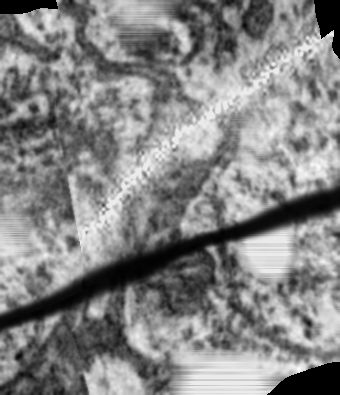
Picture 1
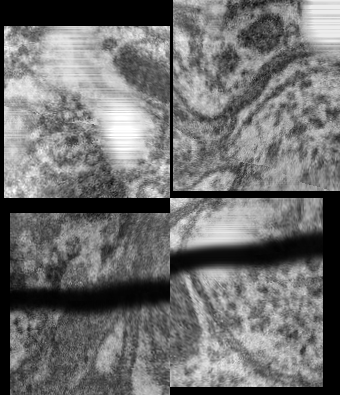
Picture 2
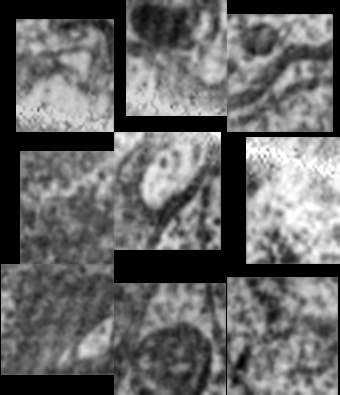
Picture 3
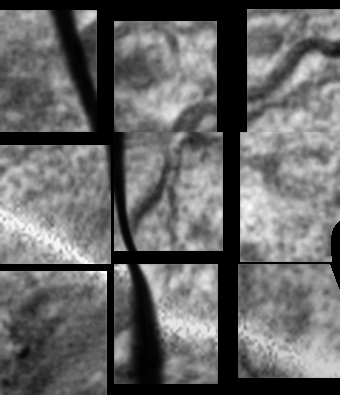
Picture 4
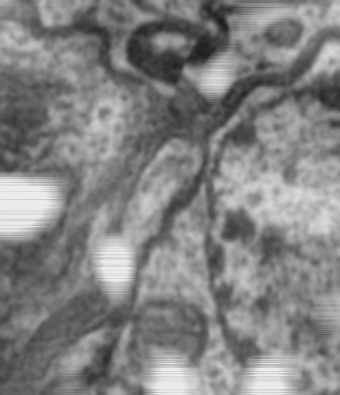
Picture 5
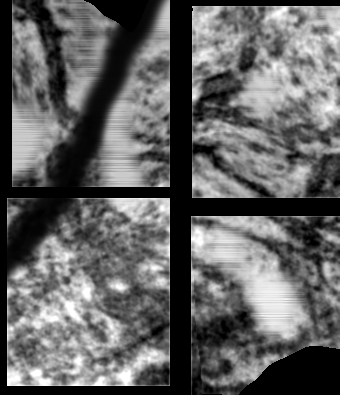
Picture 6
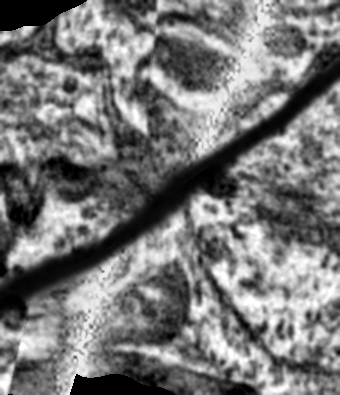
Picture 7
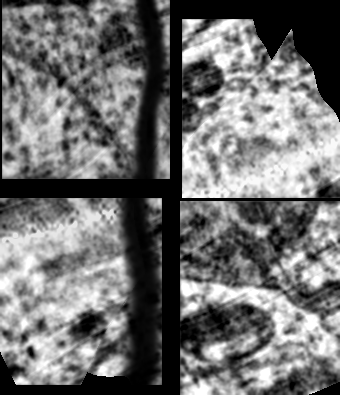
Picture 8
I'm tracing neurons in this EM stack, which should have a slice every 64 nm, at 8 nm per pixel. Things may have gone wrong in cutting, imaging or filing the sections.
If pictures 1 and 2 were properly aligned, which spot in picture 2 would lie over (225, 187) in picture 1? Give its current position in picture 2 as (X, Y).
(199, 221)

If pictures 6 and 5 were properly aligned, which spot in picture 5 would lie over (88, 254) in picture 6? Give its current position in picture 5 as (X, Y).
(102, 155)

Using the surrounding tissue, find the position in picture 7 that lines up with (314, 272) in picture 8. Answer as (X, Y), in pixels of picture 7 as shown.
(77, 103)

